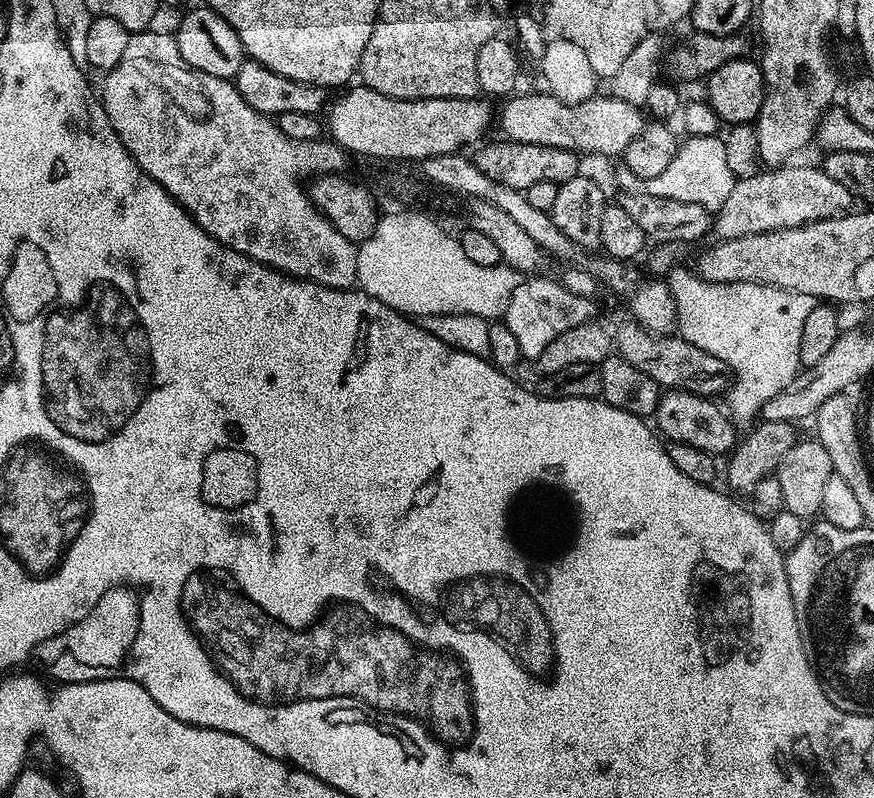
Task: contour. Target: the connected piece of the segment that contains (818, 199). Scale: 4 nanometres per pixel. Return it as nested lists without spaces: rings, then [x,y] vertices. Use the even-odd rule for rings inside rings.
[[[794,165],[768,168],[750,178],[736,180],[729,197],[716,210],[717,216],[713,219],[711,230],[713,239],[719,242],[776,229],[798,228],[815,220],[847,215],[853,209],[854,197],[846,186],[834,182],[821,167]]]

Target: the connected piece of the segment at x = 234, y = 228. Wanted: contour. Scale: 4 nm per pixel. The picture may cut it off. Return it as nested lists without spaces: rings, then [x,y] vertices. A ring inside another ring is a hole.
[[[149,30],[129,35],[126,54],[122,54],[122,62],[118,62],[118,66],[112,68],[111,72],[103,77],[104,109],[118,138],[126,146],[128,153],[136,159],[136,165],[140,167],[140,171],[152,178],[154,182],[158,182],[171,196],[179,200],[180,205],[192,216],[192,221],[202,230],[206,230],[206,234],[210,234],[218,243],[225,244],[228,248],[241,252],[244,256],[256,260],[259,264],[265,264],[268,268],[275,268],[277,272],[283,272],[285,276],[294,276],[297,280],[309,280],[327,288],[351,289],[356,284],[358,274],[357,245],[342,238],[342,234],[338,234],[338,230],[334,230],[332,223],[312,205],[305,184],[317,176],[343,173],[345,171],[344,159],[346,159],[344,149],[328,138],[321,138],[314,142],[294,142],[286,138],[286,134],[278,130],[273,117],[264,116],[258,110],[254,110],[254,106],[246,106],[246,100],[242,98],[242,94],[238,94],[232,80],[214,78],[214,74],[202,74],[194,70],[185,62],[182,54],[178,54],[175,35],[168,33],[167,36],[164,32],[156,31]]]

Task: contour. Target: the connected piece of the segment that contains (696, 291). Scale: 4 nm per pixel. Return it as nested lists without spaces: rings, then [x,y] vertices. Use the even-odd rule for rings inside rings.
[[[676,270],[670,277],[667,286],[676,303],[679,335],[726,362],[734,377],[726,393],[727,415],[737,425],[751,425],[762,406],[801,371],[798,345],[802,325],[818,303],[816,297],[754,282],[711,284],[692,270]]]

